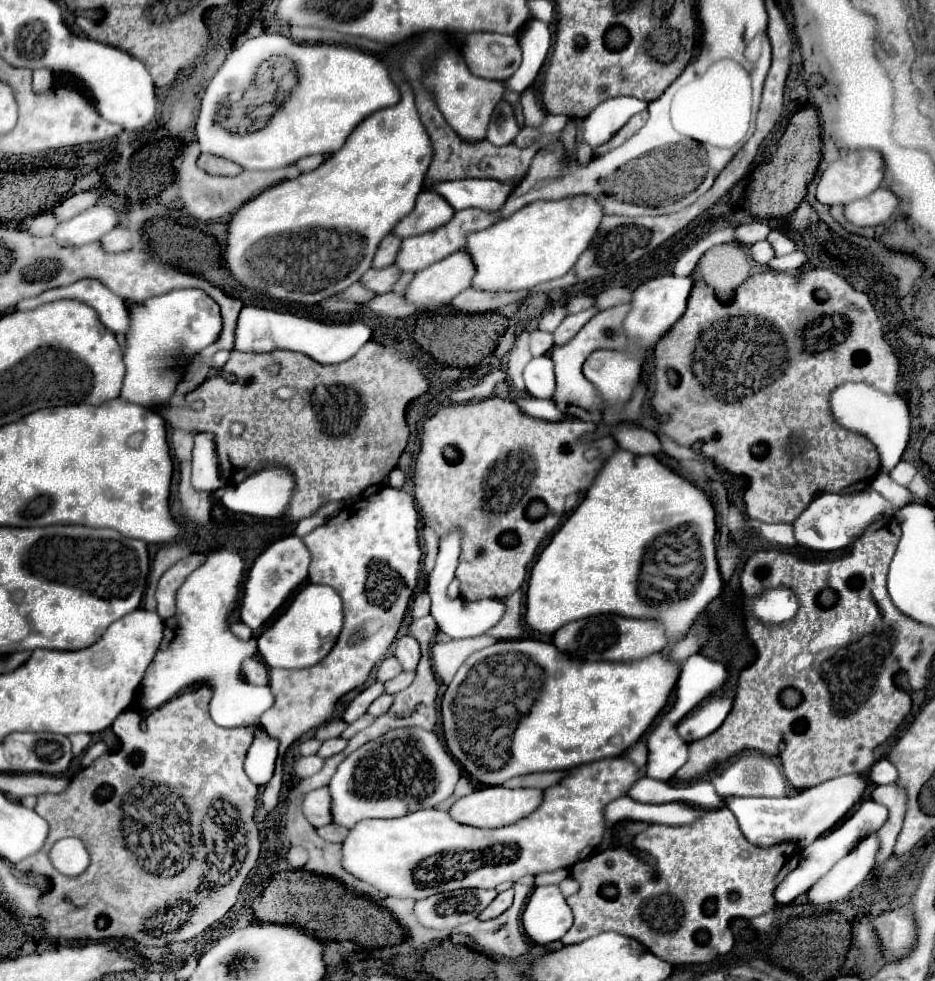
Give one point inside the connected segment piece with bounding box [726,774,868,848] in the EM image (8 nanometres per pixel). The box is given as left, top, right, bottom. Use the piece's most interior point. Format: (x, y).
(802, 818)

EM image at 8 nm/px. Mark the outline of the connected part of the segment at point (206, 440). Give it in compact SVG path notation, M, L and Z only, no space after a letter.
M196 434L192 450L192 488L200 492L218 490L224 484L218 472L218 456L212 434Z

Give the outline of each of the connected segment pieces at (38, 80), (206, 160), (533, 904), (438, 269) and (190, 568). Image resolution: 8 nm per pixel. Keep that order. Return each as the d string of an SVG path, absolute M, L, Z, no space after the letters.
M36 70L36 72L34 72L34 82L32 82L34 92L40 94L40 92L44 92L44 90L50 90L52 84L54 84L54 76L52 76L50 70Z
M200 154L198 168L202 168L208 174L220 174L220 176L224 176L224 174L240 174L242 172L240 166L234 166L232 162L226 162L224 158L210 156L210 154Z
M558 886L534 888L522 914L522 926L528 938L542 946L560 940L570 930L572 910Z
M460 250L416 272L404 292L404 298L414 308L442 308L450 304L450 298L454 298L454 294L470 288L472 278L474 264L470 262L470 256Z
M190 554L184 560L178 560L172 568L164 572L158 582L156 600L158 600L158 614L162 620L168 620L176 614L176 592L184 584L184 580L206 560L204 554Z

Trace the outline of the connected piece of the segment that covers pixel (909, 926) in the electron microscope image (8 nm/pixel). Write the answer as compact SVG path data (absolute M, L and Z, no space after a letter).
M902 906L872 918L872 926L882 948L882 956L888 962L896 962L910 954L916 944L916 920L912 916L912 906Z

